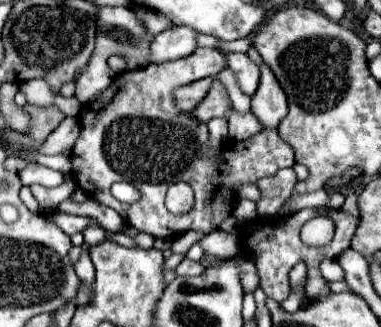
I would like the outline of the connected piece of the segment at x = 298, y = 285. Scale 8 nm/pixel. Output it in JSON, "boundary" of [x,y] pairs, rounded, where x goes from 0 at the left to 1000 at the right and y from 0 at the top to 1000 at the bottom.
{"boundary":[[[782,801],[782,807],[761,826],[761,881],[766,881],[766,893],[793,887],[793,881],[798,881],[798,862],[803,862],[803,813],[798,813],[793,801]]]}

